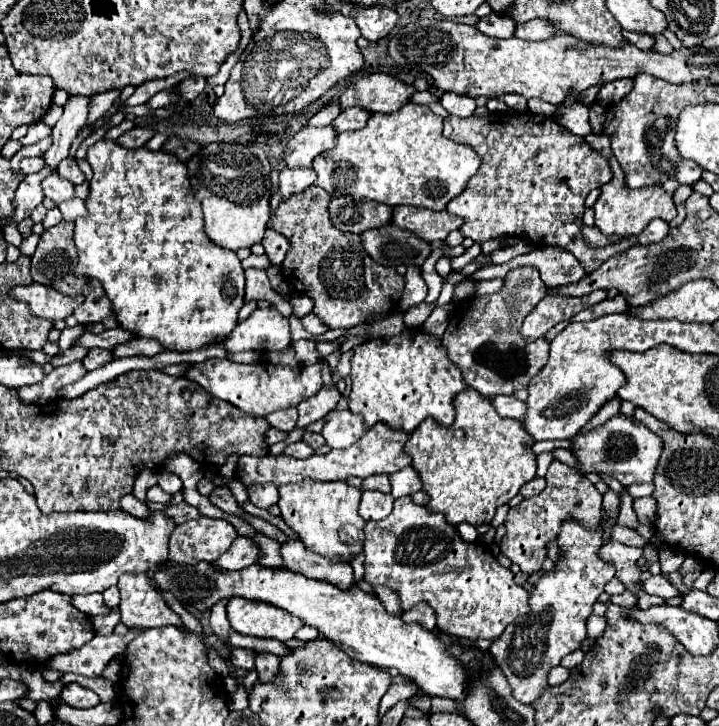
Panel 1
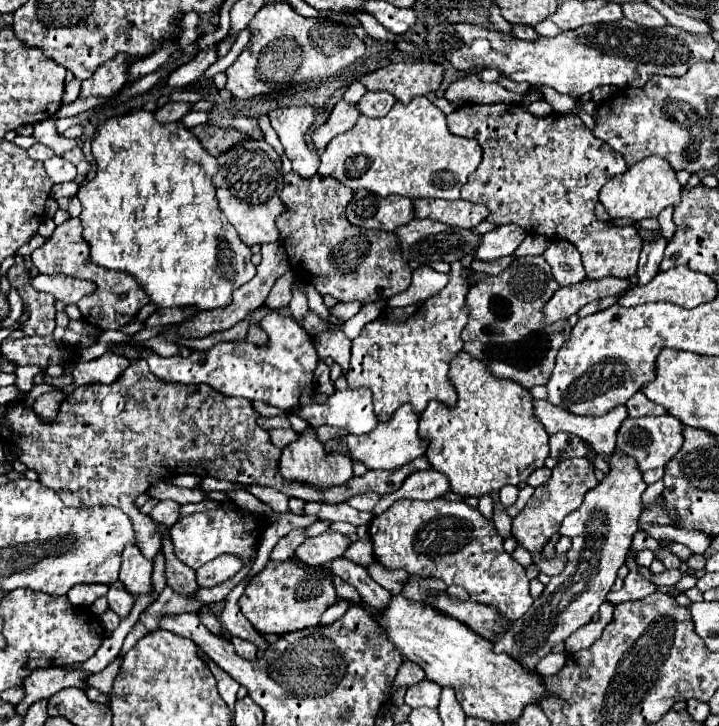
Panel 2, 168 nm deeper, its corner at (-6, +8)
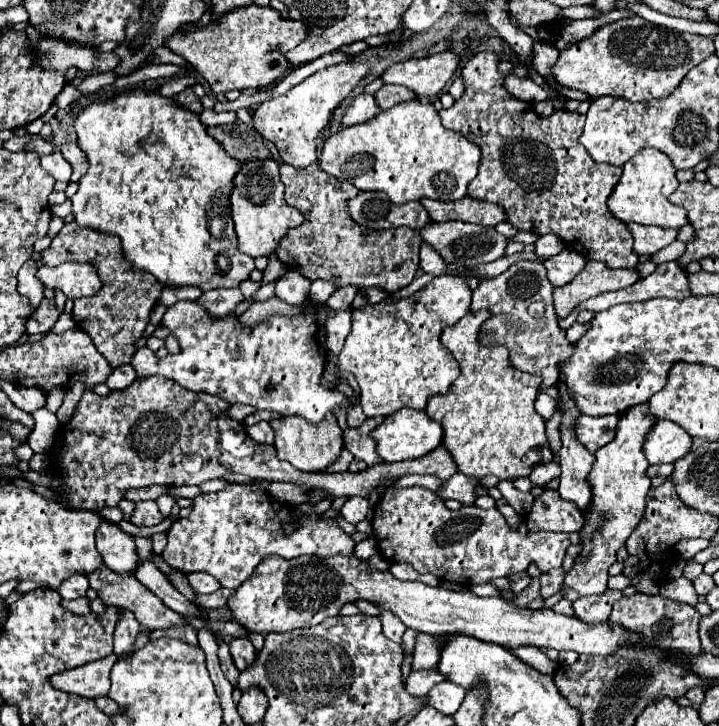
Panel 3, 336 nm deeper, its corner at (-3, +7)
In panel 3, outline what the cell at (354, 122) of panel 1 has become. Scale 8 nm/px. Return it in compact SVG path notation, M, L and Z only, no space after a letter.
M383 85L383 87L375 93L375 97L377 97L377 103L379 103L381 109L391 109L391 107L395 107L397 103L417 99L417 95L415 95L411 89L403 87L403 85Z

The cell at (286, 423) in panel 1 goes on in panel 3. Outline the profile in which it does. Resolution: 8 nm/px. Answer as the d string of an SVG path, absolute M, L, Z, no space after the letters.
M235 403L235 405L231 405L229 409L227 409L227 415L231 417L231 419L235 419L235 421L243 421L249 413L253 413L253 411L257 411L257 409L253 409L253 407L249 407L249 405L241 405L241 403Z

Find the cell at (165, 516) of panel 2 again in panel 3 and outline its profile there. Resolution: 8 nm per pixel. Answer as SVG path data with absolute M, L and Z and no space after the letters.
M139 501L135 503L135 511L131 515L131 523L137 527L151 527L159 525L163 521L159 507L155 501Z

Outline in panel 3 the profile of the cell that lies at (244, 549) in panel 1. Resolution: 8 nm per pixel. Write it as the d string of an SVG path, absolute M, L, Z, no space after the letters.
M193 573L193 575L187 575L189 579L189 585L195 593L203 595L203 593L213 593L217 591L221 585L217 583L217 579L213 575L207 575L207 573Z

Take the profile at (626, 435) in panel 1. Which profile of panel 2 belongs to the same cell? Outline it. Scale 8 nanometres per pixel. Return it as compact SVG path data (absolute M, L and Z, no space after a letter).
M670 414L652 416L652 418L626 418L616 432L616 450L624 456L632 456L638 462L640 472L664 468L664 464L680 450L682 446L682 422Z

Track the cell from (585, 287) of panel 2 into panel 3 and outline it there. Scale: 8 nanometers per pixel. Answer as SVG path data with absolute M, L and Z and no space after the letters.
M587 261L585 269L565 287L553 293L557 317L567 317L581 301L587 301L605 291L625 289L639 281L637 269L609 269L603 261Z

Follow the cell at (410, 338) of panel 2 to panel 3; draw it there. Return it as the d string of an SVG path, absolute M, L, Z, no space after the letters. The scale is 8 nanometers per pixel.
M435 277L423 289L407 299L389 299L377 305L365 305L351 311L351 333L337 355L337 367L353 373L361 389L361 407L367 417L387 417L403 407L425 409L431 395L449 391L451 383L459 377L459 363L441 345L439 337L445 327L455 325L469 313L471 289L461 277Z

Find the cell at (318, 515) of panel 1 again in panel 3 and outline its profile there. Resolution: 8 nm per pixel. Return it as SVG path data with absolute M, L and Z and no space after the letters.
M333 413L325 415L319 423L309 423L307 419L303 419L299 415L291 415L291 417L271 419L269 425L275 431L277 455L283 461L289 461L299 471L325 469L327 465L331 465L339 457L339 453L343 449L343 435L341 435L341 429L339 429L337 419L335 419Z

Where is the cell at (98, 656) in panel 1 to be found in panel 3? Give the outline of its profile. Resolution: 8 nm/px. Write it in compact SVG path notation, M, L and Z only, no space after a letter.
M217 589L215 593L211 595L197 595L197 603L207 607L207 609L219 609L227 603L227 599L233 595L233 591L229 589Z

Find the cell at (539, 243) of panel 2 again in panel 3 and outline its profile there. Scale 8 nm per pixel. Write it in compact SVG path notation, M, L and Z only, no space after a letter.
M543 235L535 243L535 253L539 257L547 257L547 259L549 257L555 257L563 249L565 249L565 243L561 243L561 239L557 235Z

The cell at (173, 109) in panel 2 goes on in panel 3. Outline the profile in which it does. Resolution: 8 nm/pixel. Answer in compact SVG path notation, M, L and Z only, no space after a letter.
M191 87L185 89L183 93L179 93L179 95L175 97L175 101L177 101L181 107L185 107L185 109L189 109L189 111L193 111L193 113L201 113L201 111L203 111L201 101L199 101L199 97L193 93Z

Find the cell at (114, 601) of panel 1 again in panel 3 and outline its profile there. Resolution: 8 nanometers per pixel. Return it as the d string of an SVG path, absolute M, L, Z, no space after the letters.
M123 611L121 621L117 623L117 629L115 629L115 655L117 657L131 655L135 651L135 639L139 631L141 631L141 625L137 625L137 619L133 617L133 613Z

